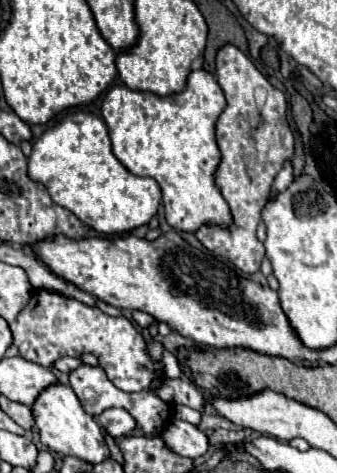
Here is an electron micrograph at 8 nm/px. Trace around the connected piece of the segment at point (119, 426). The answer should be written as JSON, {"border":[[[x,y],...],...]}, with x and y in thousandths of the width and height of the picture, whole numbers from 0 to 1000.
{"border":[[[365,863],[312,867],[312,871],[294,879],[294,892],[318,905],[318,913],[323,913],[341,930],[377,922],[377,918],[407,901],[401,884],[395,884],[377,867],[365,867]]]}

